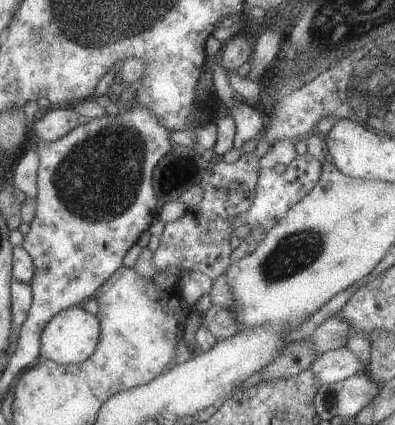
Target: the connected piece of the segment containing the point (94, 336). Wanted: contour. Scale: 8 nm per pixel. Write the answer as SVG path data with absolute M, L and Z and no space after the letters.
M82 306L62 310L53 317L41 336L41 358L62 365L79 364L91 357L100 340L100 321L96 315L87 313Z

